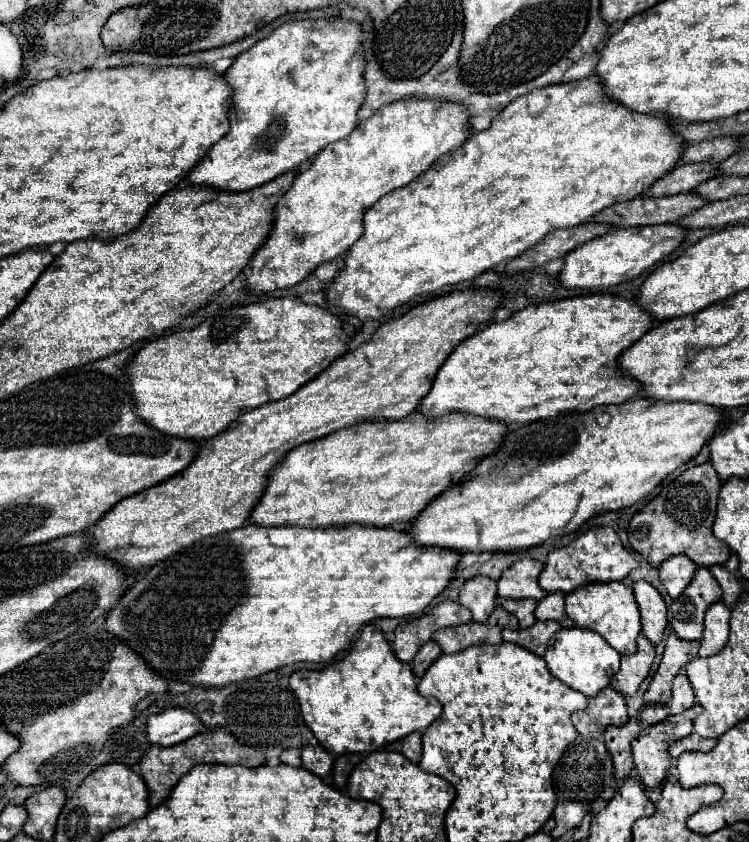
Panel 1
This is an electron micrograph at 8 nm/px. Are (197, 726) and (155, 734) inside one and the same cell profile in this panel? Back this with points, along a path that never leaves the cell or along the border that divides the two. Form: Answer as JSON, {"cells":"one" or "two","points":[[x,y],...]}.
{"cells":"one","points":[[191,720],[161,728]]}

